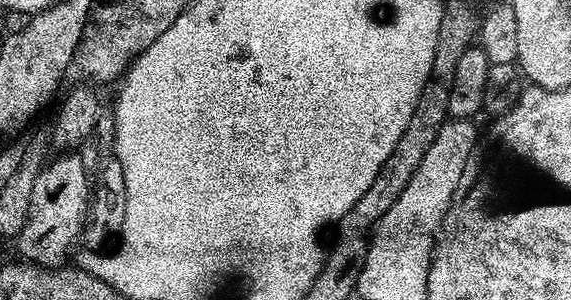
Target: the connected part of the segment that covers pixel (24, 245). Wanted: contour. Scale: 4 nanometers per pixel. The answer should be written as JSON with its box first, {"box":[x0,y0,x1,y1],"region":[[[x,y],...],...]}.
{"box":[17,154,93,268],"region":[[[59,154],[44,166],[37,174],[37,182],[33,182],[33,194],[29,198],[29,214],[27,224],[20,230],[17,243],[24,261],[34,262],[44,268],[62,268],[68,263],[67,255],[75,243],[80,243],[89,220],[89,209],[92,205],[93,183],[87,177],[87,168],[79,154]]]}

